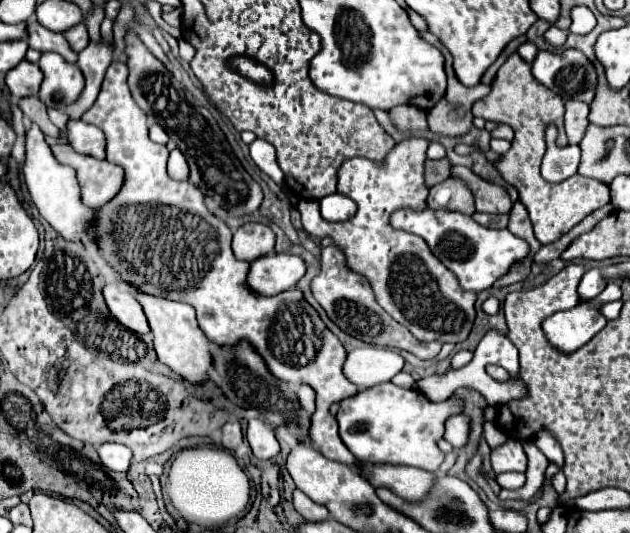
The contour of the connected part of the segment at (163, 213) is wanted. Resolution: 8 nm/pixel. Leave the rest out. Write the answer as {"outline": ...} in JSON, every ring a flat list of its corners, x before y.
{"outline":[[102,37,99,42,91,40,88,47,80,51,78,67,84,73,86,87,80,99,68,107,68,115,72,119,78,119,86,111,82,115,82,121,98,125,106,135,106,141,108,141,106,159,124,167,126,171,124,189,120,189,120,193,108,205,100,207,100,225,96,225,94,233,98,239,98,249,100,249,102,259,120,275,120,279,144,289,144,293,152,293,154,297,168,297,172,301,182,301,182,303,192,305,196,311,200,329,212,343,234,345,234,341,246,339,256,347,256,351,264,357,264,361,268,361,268,369,272,369,276,377,280,377,282,381,292,381,296,385,308,383,316,391,316,413,312,415,312,429,310,429,310,437,314,445,320,449,324,457,354,467,356,457,342,443,338,435,336,415,330,413,330,407,334,403,356,393,356,385,342,373,342,365,348,355,344,345,322,323,320,315,304,299,304,293,300,289,288,289,278,295,264,297,264,295,254,293,248,287,246,275,248,275,250,263,234,257,230,249,232,231,228,229,224,221,220,221,216,215,208,211,208,207,204,205,204,195,196,185,192,185,190,181,174,181,168,177,166,173,168,149,166,145,158,145,150,141,146,115,132,101,132,94,127,83,128,68,123,62,112,62,112,54,113,46]]}

